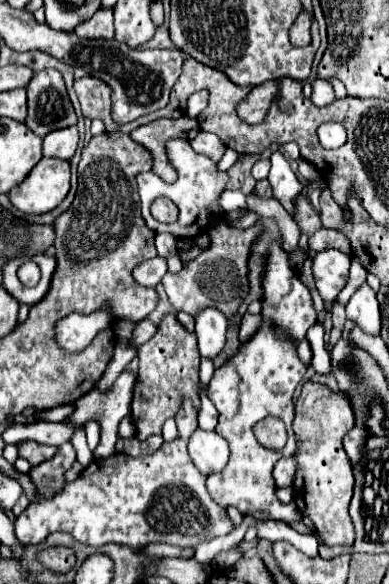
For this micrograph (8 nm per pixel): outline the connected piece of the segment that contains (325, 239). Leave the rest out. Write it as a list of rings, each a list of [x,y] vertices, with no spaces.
[[[321,227],[319,231],[315,231],[309,237],[309,251],[317,253],[317,251],[323,251],[327,247],[333,247],[333,249],[339,249],[339,251],[351,255],[349,239],[345,239],[345,235],[341,235],[341,231],[329,231],[329,229]]]

